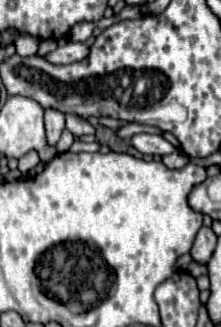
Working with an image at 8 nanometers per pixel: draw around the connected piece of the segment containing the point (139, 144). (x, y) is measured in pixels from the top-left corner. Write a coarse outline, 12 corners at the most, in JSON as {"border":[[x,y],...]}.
{"border":[[137,134],[131,144],[141,154],[171,154],[175,146],[163,136]]}

